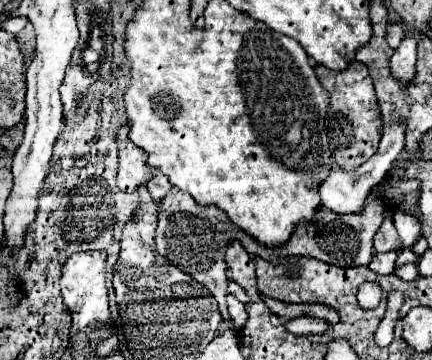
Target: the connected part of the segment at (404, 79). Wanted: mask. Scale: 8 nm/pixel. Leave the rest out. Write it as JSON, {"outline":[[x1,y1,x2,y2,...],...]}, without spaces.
{"outline":[[404,38,402,44,394,50,394,56,390,60,392,76,402,84,408,86,412,78,416,76,416,40]]}

